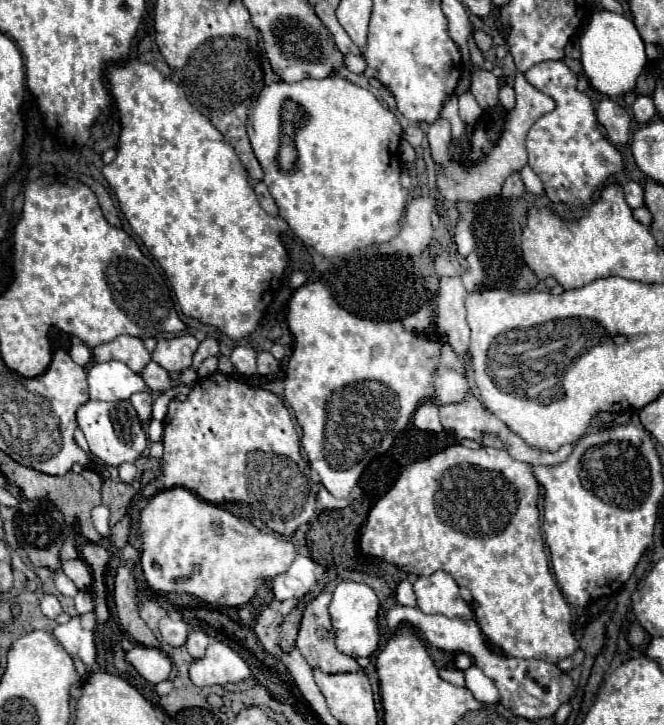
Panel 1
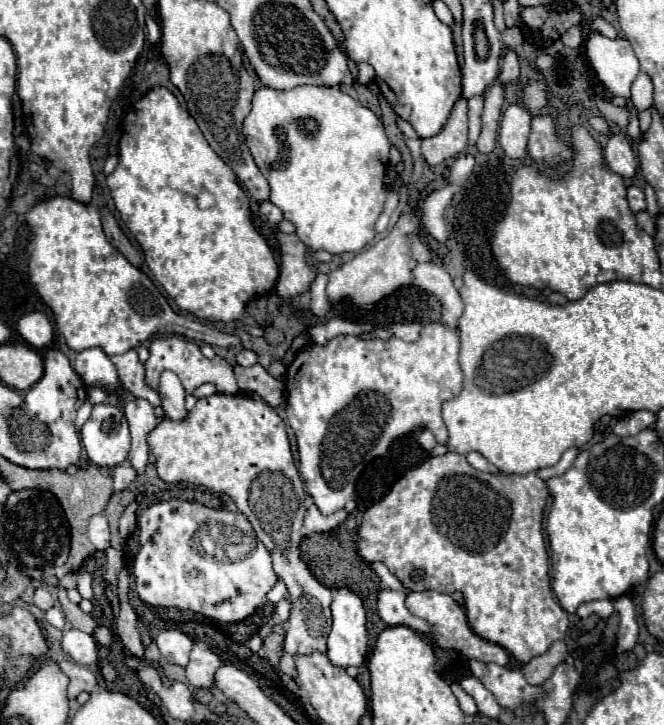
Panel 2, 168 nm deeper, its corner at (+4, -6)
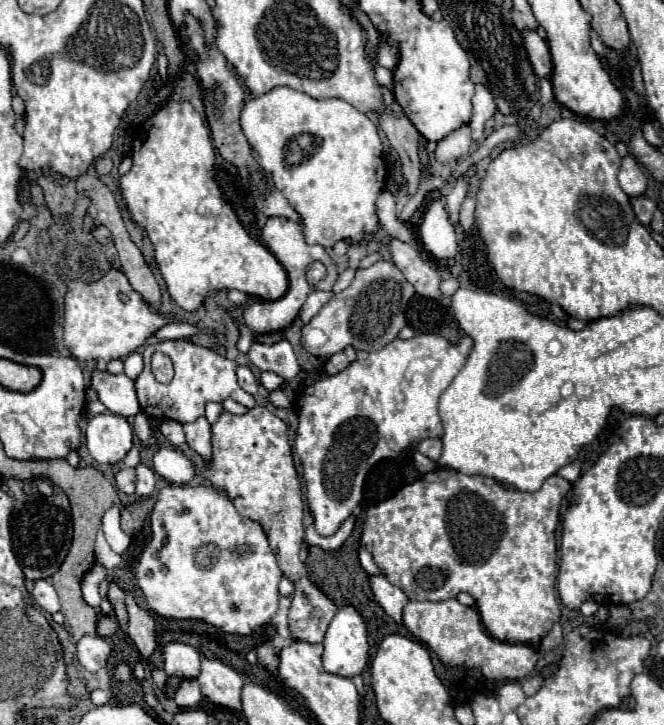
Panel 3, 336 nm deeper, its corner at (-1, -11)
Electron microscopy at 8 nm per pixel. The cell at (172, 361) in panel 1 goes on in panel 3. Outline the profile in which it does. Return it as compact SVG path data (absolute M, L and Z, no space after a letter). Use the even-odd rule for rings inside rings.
M186 339L160 341L156 345L148 345L146 351L142 353L142 357L144 357L144 371L136 379L138 403L148 417L160 417L160 419L156 419L160 423L162 421L192 423L198 417L204 417L206 403L210 403L210 401L222 403L224 399L234 399L234 401L246 405L248 409L252 409L256 405L254 397L248 395L246 391L242 391L242 387L236 383L236 363L208 347L194 345ZM156 351L168 355L174 363L174 379L168 385L158 383L150 371L150 357Z

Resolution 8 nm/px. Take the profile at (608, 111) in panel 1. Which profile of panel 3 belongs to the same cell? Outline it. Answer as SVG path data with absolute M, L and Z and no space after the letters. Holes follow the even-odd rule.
M626 155L618 173L618 181L622 185L622 189L630 195L630 197L642 197L646 193L646 183L648 177L644 173L644 169L638 165L638 161L632 155Z

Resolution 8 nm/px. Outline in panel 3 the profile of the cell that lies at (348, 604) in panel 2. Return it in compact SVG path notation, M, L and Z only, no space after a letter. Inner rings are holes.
M342 607L332 619L326 637L322 667L340 677L360 675L368 665L368 631L354 607Z

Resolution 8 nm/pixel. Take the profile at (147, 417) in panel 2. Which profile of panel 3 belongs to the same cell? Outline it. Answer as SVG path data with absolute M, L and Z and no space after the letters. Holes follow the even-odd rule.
M138 465L136 467L138 473L138 481L136 481L136 495L138 497L150 497L154 493L154 485L156 485L156 475L150 467L146 465Z

